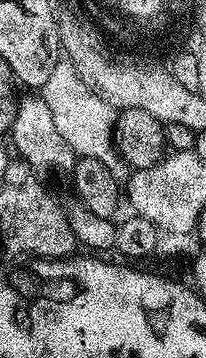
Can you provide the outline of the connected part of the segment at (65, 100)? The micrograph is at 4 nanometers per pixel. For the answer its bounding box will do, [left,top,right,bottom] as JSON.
[42,58,126,178]

